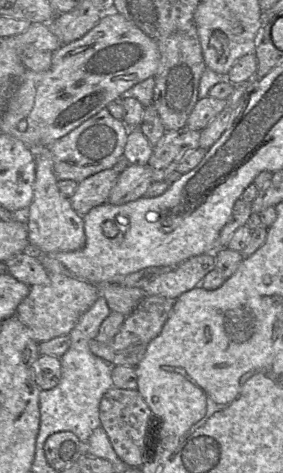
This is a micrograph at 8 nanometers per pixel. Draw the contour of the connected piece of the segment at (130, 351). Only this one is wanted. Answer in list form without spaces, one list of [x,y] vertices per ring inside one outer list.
[[[148,296],[138,304],[134,311],[126,316],[119,332],[108,342],[90,340],[91,352],[112,364],[136,367],[144,357],[148,344],[157,337],[167,321],[176,299],[163,296]]]

